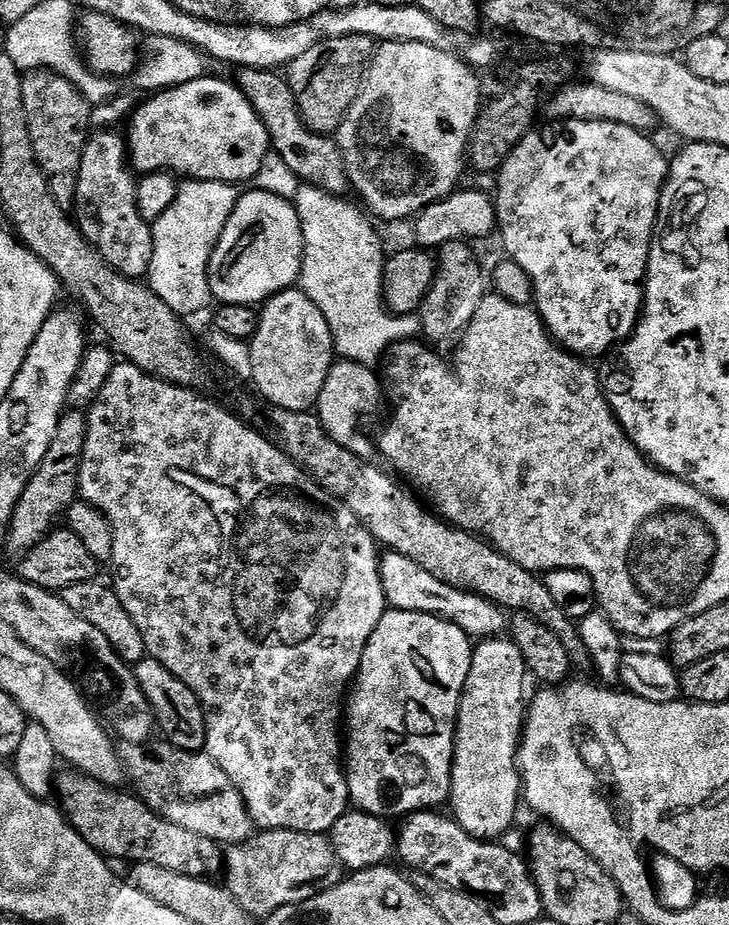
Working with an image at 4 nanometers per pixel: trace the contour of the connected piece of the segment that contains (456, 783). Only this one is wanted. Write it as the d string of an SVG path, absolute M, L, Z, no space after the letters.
M484 638L473 647L470 674L466 678L466 686L460 695L456 719L450 816L458 826L462 826L462 830L466 830L466 834L479 840L499 841L500 835L515 822L516 807L521 807L522 804L518 753L526 719L524 676L526 677L526 667L523 654L513 639Z

